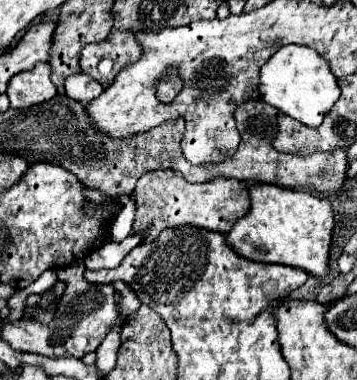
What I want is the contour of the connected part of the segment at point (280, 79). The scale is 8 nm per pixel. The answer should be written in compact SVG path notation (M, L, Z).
M286 45L262 65L260 95L280 113L294 117L308 127L318 127L324 115L340 99L340 87L330 71L330 65L322 55L318 55L318 51L304 45Z

